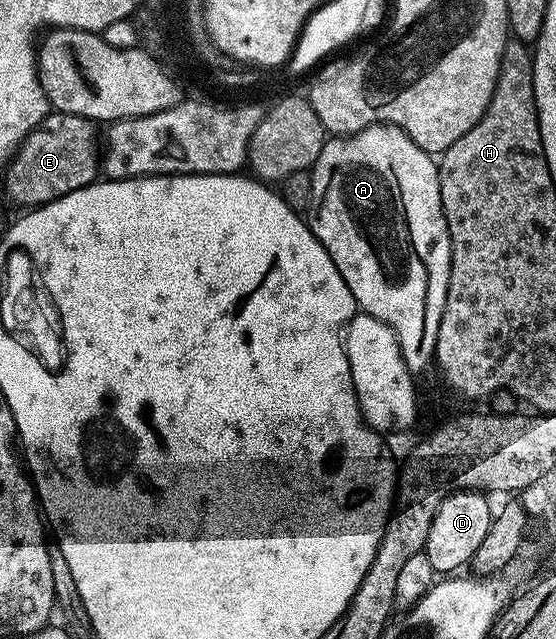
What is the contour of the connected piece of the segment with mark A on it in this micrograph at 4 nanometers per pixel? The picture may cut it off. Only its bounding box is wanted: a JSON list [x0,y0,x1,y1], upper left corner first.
[311,125,453,375]

